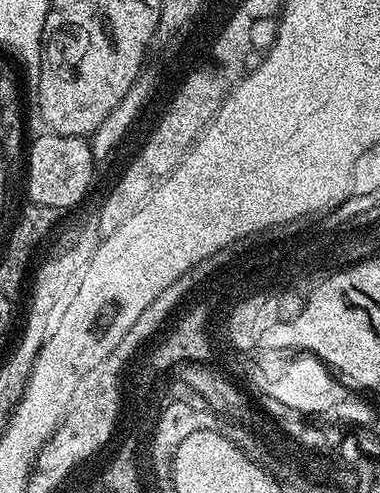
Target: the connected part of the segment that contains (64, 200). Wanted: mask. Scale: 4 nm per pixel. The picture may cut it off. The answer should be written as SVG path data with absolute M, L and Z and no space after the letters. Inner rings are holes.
M44 132L33 142L31 148L29 145L26 154L29 201L49 210L78 205L90 188L94 167L96 161L87 139Z

